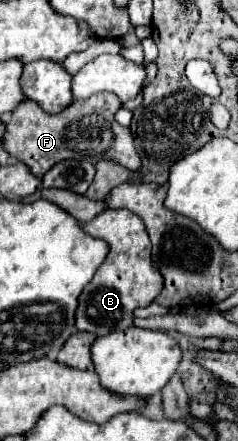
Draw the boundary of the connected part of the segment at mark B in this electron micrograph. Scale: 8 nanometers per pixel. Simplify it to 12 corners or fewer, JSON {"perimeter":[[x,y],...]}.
{"perimeter":[[105,209],[83,231],[109,255],[79,297],[79,331],[109,335],[163,289],[143,219]]}

